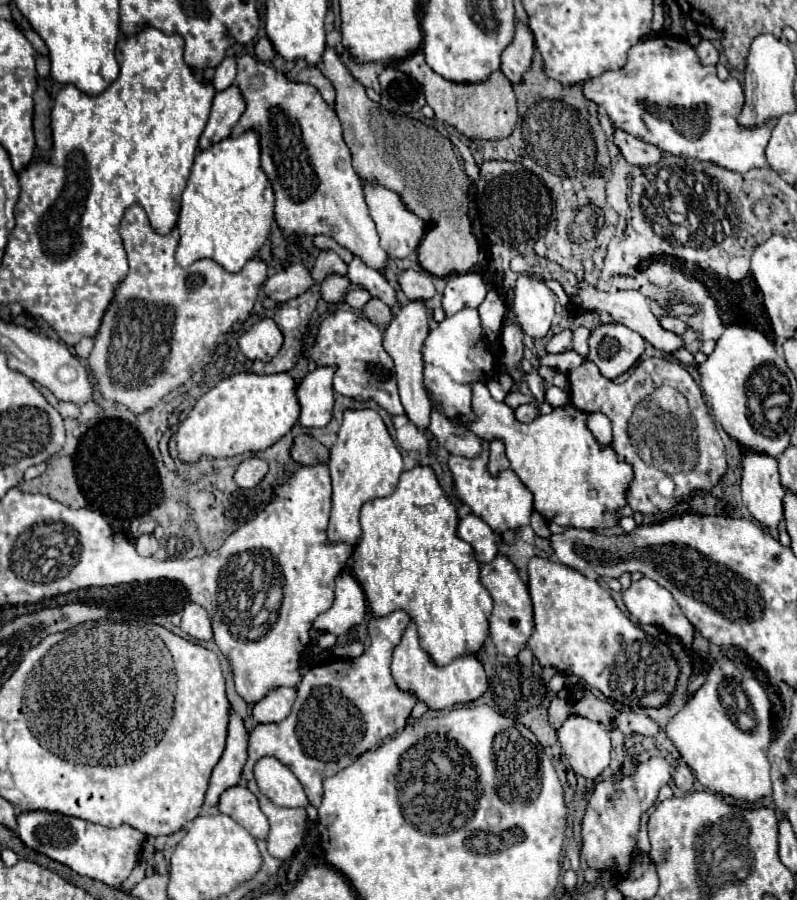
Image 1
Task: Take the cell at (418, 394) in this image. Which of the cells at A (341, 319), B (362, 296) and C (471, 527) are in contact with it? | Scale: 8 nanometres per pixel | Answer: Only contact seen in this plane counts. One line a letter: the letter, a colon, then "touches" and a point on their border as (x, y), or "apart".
A: touches (395, 372)
B: apart
C: apart

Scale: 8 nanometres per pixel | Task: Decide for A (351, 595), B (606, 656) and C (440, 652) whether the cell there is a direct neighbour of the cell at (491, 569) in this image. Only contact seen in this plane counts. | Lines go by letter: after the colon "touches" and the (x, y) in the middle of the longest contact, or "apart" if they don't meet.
A: apart
B: touches (532, 613)
C: touches (490, 596)

